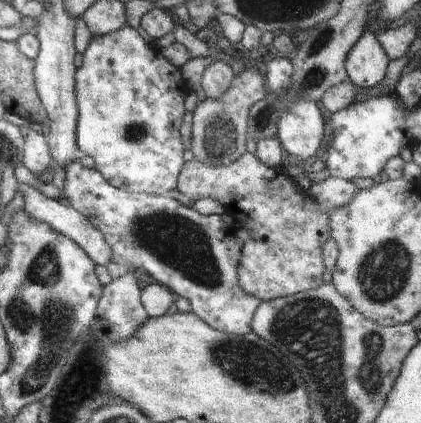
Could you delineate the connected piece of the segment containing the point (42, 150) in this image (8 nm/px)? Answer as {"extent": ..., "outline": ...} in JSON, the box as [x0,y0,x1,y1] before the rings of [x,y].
{"extent":[22,128,52,176],"outline":[[[38,128],[28,129],[24,137],[22,160],[24,166],[36,176],[45,171],[52,163],[51,151],[48,149],[46,137]]]}

